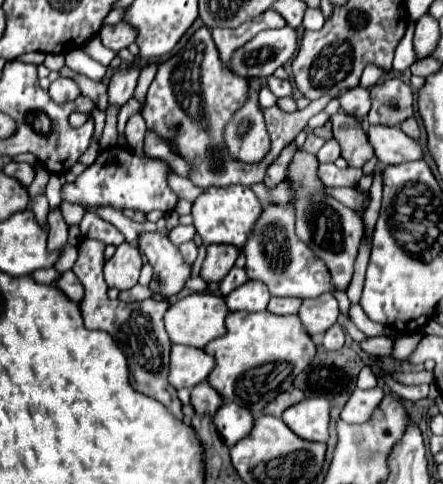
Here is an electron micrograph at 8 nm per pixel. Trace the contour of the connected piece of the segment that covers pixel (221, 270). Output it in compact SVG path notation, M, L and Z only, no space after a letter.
M209 245L207 257L201 267L201 277L207 283L219 283L235 265L239 251L237 247L225 247L225 245Z

